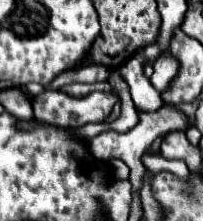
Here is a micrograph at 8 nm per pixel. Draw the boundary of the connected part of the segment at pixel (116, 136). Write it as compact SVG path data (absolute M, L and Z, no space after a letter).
M164 105L158 112L142 112L138 110L138 124L126 133L118 133L110 130L103 132L98 136L92 138L88 142L88 148L90 148L90 154L96 158L96 160L112 160L112 158L120 158L124 160L128 166L130 166L130 182L132 182L132 188L136 192L140 192L142 188L142 182L146 178L146 168L142 164L142 154L150 148L150 144L160 136L160 134L166 134L168 130L184 130L186 128L186 118L182 112L178 112L178 109Z

